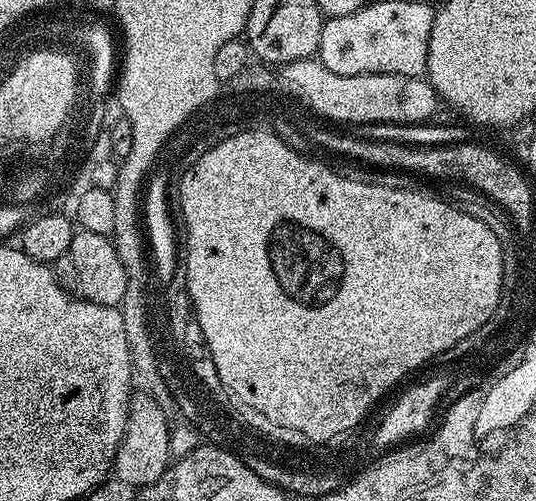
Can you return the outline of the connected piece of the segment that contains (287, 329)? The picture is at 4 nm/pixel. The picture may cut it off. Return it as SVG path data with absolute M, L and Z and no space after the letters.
M259 133L249 134L249 139L227 141L225 147L217 150L217 155L203 157L200 165L191 165L184 174L179 185L179 209L183 213L183 225L187 228L187 293L191 296L190 308L193 310L194 320L199 322L201 331L205 335L207 349L213 355L213 363L217 367L217 375L221 375L221 383L236 402L242 403L248 410L256 409L262 419L271 422L282 422L283 425L295 425L295 429L303 429L303 433L311 433L311 437L331 437L331 433L339 433L339 429L347 429L347 425L355 425L359 421L359 413L368 416L372 409L402 377L410 375L414 369L422 367L426 361L434 357L450 354L455 345L473 335L486 320L495 312L498 297L505 293L505 272L503 270L502 251L504 242L499 241L497 235L490 230L485 221L474 218L473 215L455 211L450 200L430 197L427 193L419 193L418 188L394 189L393 187L377 187L373 183L364 181L331 181L331 173L315 173L315 165L299 162L299 157L289 155L281 147L277 147L274 139L265 139Z

